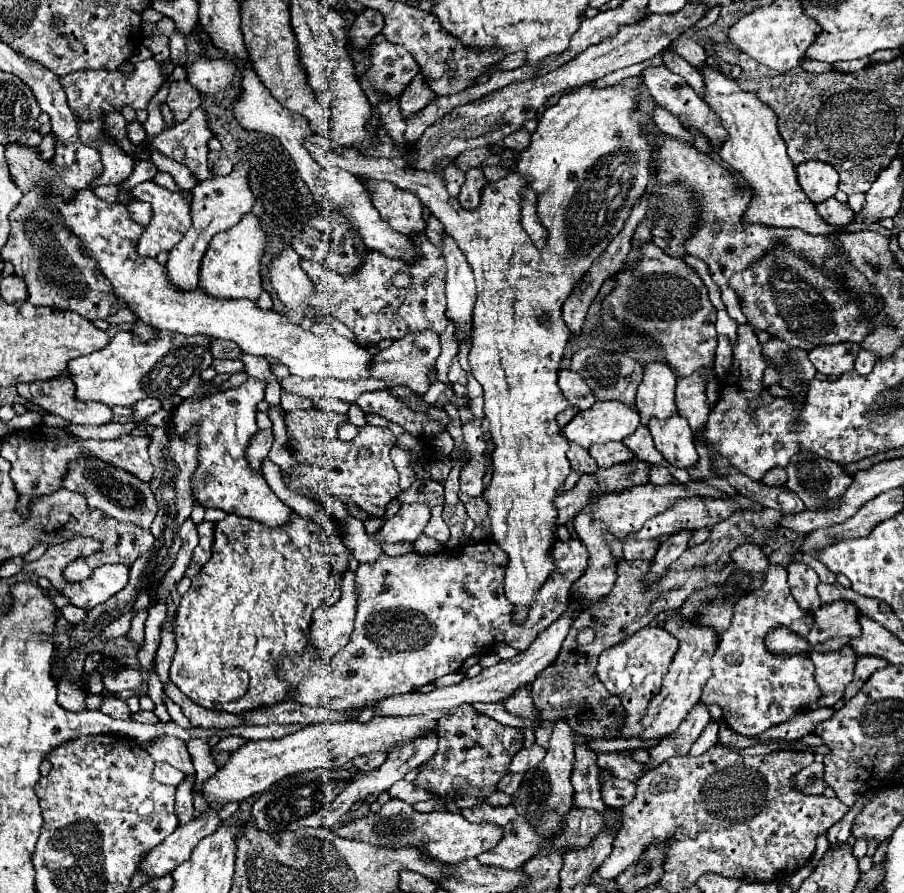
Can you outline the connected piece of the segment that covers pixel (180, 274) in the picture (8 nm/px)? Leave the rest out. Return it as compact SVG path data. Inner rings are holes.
M238 162L232 170L232 174L224 178L208 178L206 182L198 182L192 190L192 226L186 232L186 236L170 250L170 260L166 262L166 270L170 276L170 282L180 290L194 290L198 286L198 274L200 274L200 262L202 256L212 240L214 234L232 228L236 222L242 220L246 212L254 206L254 194L250 194L250 182L246 182L246 162Z

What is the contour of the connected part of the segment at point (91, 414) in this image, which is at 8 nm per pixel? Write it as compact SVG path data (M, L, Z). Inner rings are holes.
M62 376L46 382L18 382L16 388L26 400L76 424L106 424L112 420L108 406L100 402L78 402L78 398L74 398L72 378Z

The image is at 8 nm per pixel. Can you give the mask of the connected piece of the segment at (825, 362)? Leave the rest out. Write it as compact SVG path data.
M842 342L842 344L832 344L832 346L816 346L814 350L808 352L810 362L814 368L826 376L840 376L844 372L854 370L854 360L858 356L858 344Z

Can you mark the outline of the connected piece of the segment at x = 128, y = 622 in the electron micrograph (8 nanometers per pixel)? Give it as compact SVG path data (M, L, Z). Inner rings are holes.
M130 608L124 616L120 616L118 620L114 620L106 630L104 630L104 638L118 638L130 632L132 626L132 618L134 618L134 610Z

